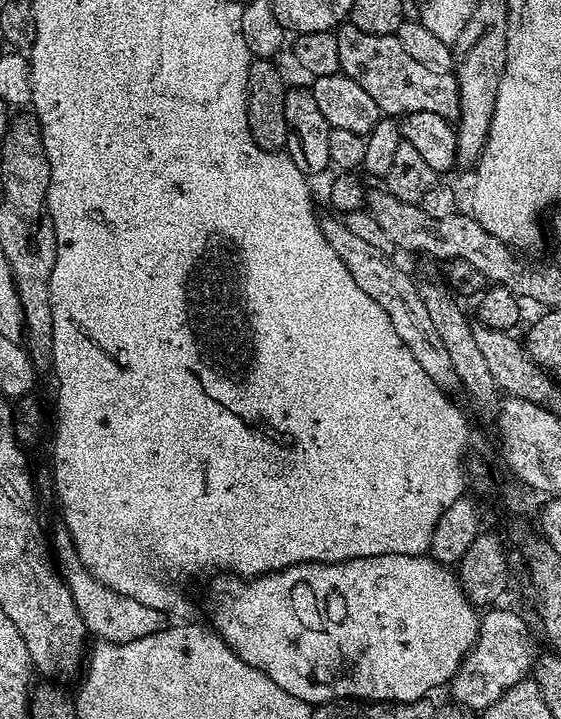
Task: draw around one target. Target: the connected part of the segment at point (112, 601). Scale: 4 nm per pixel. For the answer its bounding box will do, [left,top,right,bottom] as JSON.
[50,522,172,644]

